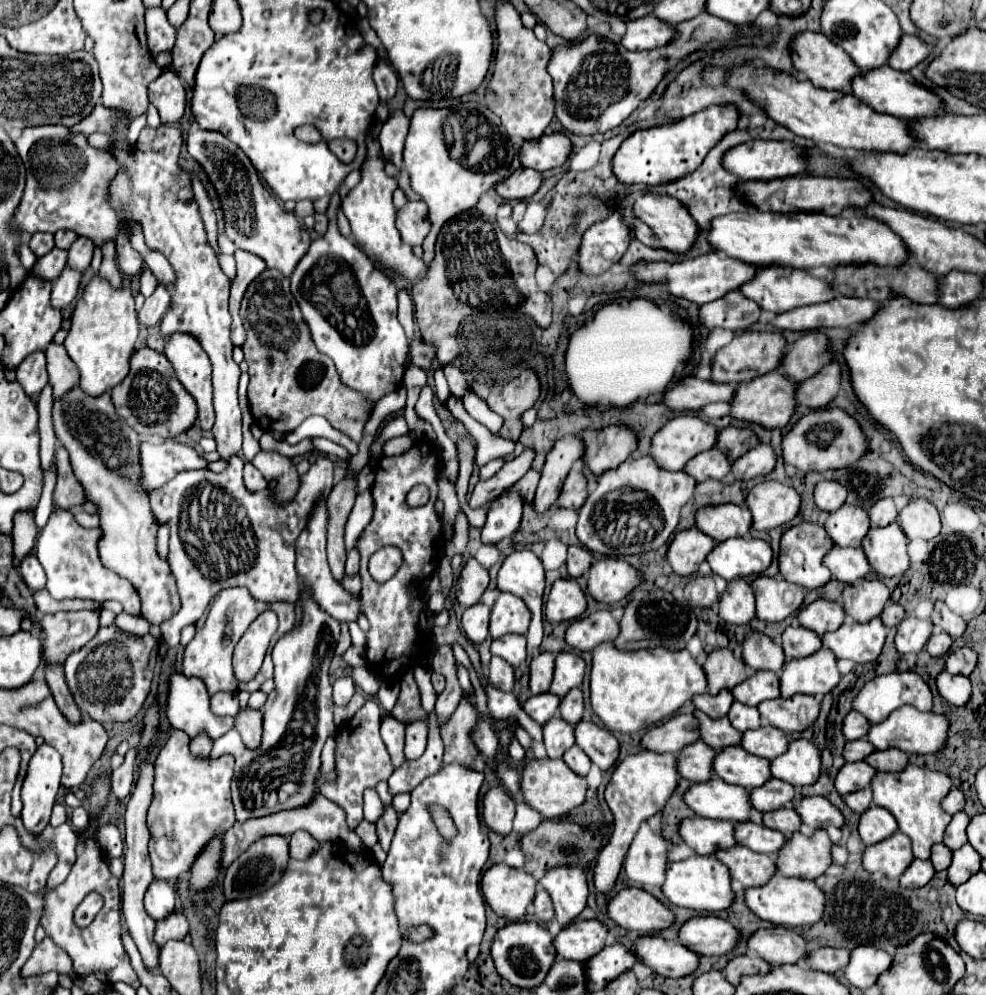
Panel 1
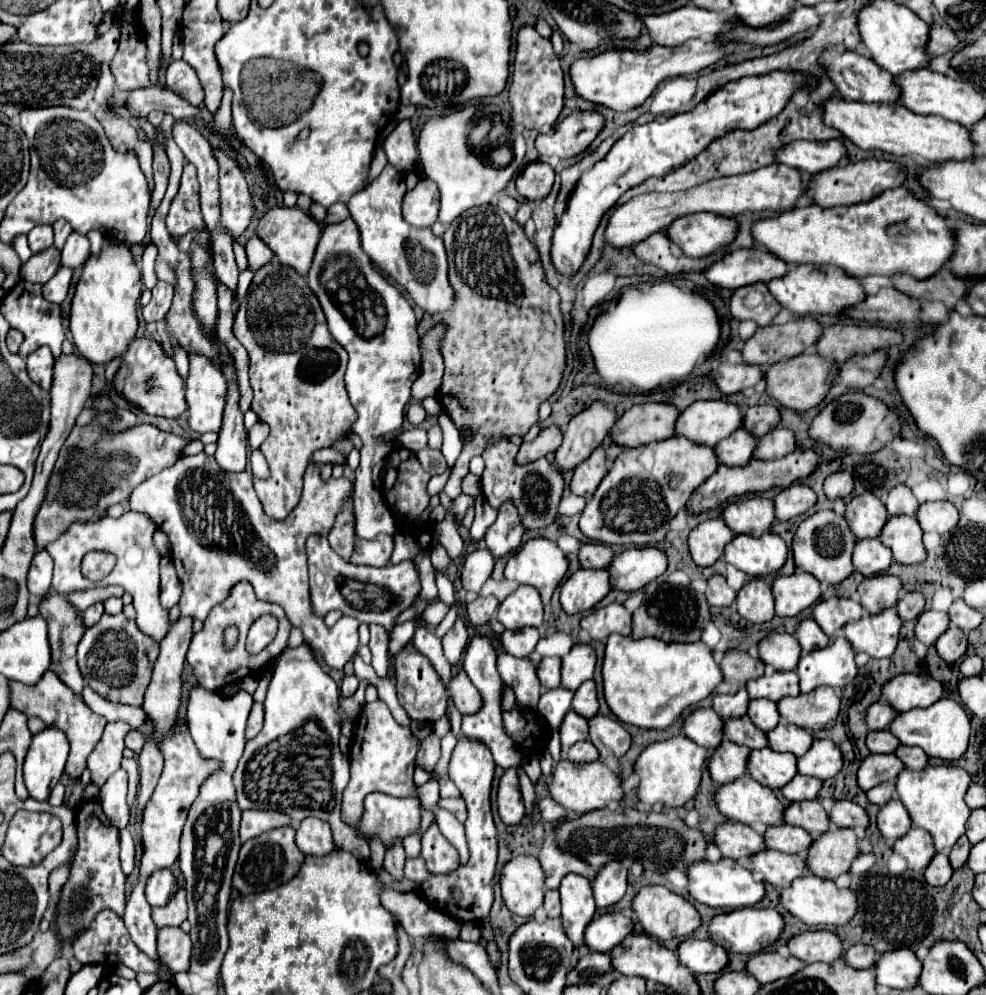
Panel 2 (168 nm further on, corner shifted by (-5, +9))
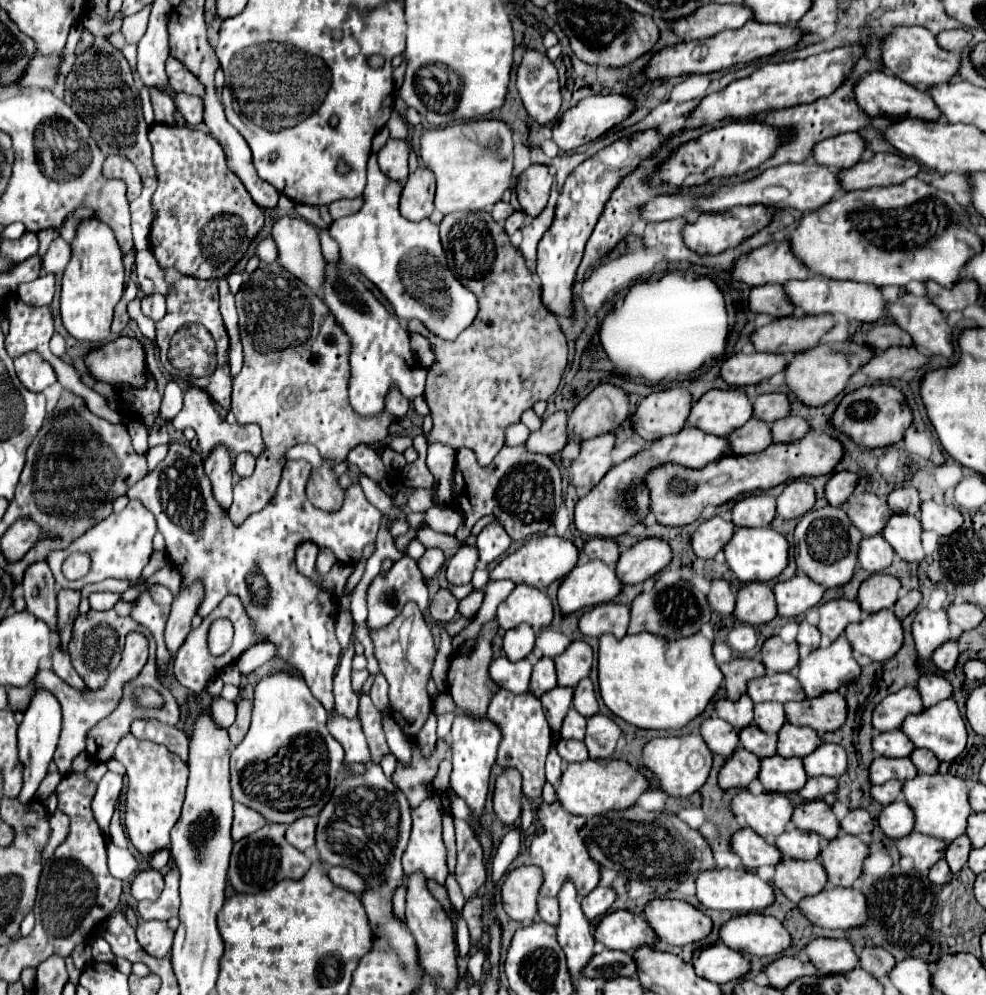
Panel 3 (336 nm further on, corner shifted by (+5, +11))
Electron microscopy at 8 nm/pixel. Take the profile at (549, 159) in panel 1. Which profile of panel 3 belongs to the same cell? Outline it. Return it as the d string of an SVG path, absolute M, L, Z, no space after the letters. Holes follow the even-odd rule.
M608 93L608 95L590 95L582 99L578 105L570 107L560 119L558 125L552 129L552 141L562 149L562 151L572 151L584 143L590 143L610 131L614 125L622 123L628 119L634 111L634 99L630 95L618 95L618 93Z

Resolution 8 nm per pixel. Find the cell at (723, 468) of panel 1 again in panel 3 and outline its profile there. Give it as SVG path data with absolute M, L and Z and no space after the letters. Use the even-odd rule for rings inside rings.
M750 419L744 427L736 429L732 435L728 435L732 443L732 453L760 453L766 447L772 445L772 431L770 423L764 423L760 419Z

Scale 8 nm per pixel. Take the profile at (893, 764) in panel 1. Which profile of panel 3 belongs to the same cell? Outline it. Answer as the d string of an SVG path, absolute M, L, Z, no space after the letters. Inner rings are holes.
M916 749L912 755L910 755L912 763L918 767L920 773L938 773L938 767L940 767L940 761L936 759L936 755L928 749Z

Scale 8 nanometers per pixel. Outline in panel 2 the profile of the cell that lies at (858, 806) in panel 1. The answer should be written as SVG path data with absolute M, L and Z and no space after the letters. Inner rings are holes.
M894 781L880 783L880 785L876 785L874 789L866 791L866 795L868 795L868 801L870 801L870 803L874 803L874 805L884 805L884 803L890 801L892 795L894 795Z

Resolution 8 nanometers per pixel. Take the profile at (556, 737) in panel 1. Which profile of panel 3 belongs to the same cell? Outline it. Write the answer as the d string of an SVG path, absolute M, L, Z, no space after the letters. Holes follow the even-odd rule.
M570 709L564 723L562 723L562 739L584 739L584 731L586 731L586 717L582 717L576 709Z

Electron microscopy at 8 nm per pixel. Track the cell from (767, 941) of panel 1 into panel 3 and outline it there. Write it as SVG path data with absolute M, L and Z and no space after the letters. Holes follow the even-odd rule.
M814 939L804 951L820 975L840 975L858 967L858 955L848 939Z

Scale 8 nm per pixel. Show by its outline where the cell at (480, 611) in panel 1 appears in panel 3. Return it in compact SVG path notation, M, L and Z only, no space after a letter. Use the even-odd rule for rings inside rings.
M474 589L468 597L464 597L464 599L460 601L458 613L460 613L462 617L466 617L466 619L474 617L474 615L478 613L480 605L482 605L482 599L484 599L484 591L482 591L482 589Z

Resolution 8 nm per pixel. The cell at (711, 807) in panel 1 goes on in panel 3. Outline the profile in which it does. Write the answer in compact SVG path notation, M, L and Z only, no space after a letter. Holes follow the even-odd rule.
M744 789L736 795L736 799L732 799L732 811L736 811L736 817L742 819L752 831L768 843L774 843L778 835L788 831L794 803L780 793L752 795Z

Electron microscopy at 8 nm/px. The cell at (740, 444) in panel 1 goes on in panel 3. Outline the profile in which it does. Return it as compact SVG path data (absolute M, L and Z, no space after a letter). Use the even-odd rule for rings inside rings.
M770 393L760 395L754 403L754 417L764 419L766 423L774 423L790 415L790 397L786 393Z

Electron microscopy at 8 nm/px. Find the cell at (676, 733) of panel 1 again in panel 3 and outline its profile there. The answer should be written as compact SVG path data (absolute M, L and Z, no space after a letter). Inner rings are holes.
M718 717L706 719L702 723L702 737L708 743L712 753L718 753L724 757L730 757L740 743L738 731L732 725L728 725L724 719L718 719Z

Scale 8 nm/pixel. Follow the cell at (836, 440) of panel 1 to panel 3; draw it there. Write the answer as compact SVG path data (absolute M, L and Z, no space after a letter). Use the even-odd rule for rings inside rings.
M874 385L874 387L860 387L840 401L836 413L832 415L832 423L842 433L850 435L858 445L864 447L888 447L902 441L906 429L912 425L912 411L902 395L892 385Z

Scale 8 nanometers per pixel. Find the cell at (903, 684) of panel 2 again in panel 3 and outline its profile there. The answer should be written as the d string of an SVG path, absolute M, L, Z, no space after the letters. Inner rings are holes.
M926 673L920 677L916 689L920 691L922 695L922 701L924 701L924 707L932 707L944 699L950 699L952 697L952 685L940 677L940 675L934 675L934 673Z

